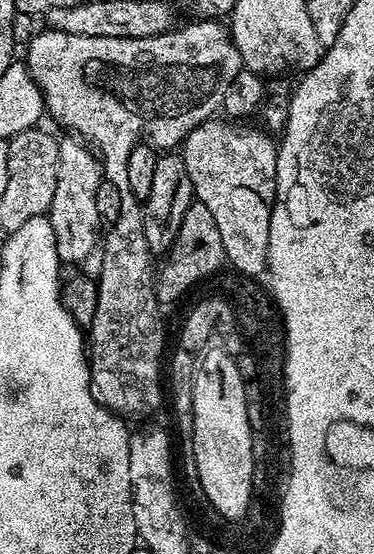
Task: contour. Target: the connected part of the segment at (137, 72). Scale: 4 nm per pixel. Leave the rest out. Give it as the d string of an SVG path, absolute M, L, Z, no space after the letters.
M199 18L195 24L187 24L184 28L174 27L170 31L159 33L149 38L85 38L81 34L65 34L61 30L42 30L27 44L27 57L25 63L31 76L39 84L43 92L43 106L48 117L52 116L61 127L70 130L76 137L82 138L97 153L99 162L103 166L103 179L108 184L117 186L118 197L121 198L121 208L118 216L111 222L112 228L108 233L104 233L101 249L101 264L99 266L99 276L97 275L96 284L98 286L97 309L94 310L93 322L89 329L89 339L87 350L89 353L90 366L90 392L94 400L104 408L110 409L115 415L130 420L137 418L143 420L150 417L161 404L161 382L163 386L163 364L161 368L161 358L165 346L165 330L159 320L161 306L154 292L155 268L151 260L153 253L147 246L145 231L143 230L143 208L142 201L139 201L130 189L129 183L129 154L139 143L146 142L156 150L175 150L182 145L183 140L199 124L204 124L206 120L212 119L222 109L225 90L229 90L229 82L239 72L244 71L243 59L237 50L237 46L231 40L231 33L226 23L220 22L215 18Z

